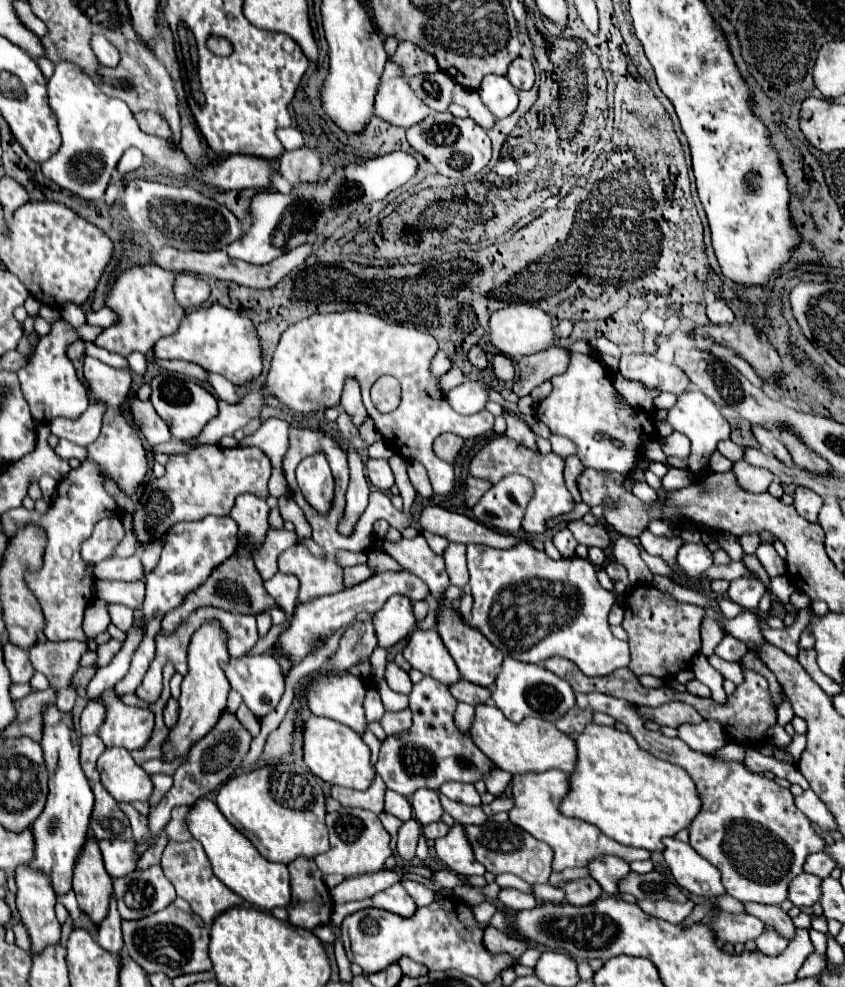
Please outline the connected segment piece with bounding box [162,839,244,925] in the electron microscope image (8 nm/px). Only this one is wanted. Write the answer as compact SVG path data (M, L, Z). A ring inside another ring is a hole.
M190 839L188 843L176 843L176 841L170 841L162 853L162 871L164 875L168 877L168 881L174 885L176 889L176 895L182 897L184 901L190 903L192 911L196 915L202 917L202 921L206 925L212 925L214 919L218 915L222 915L224 911L232 909L232 907L238 907L242 905L242 897L238 897L236 893L232 893L222 881L218 881L218 877L214 877L212 873L212 865L200 845L200 841L196 839Z

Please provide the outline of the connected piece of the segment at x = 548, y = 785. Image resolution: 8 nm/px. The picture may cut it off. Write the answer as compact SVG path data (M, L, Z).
M548 771L548 773L532 773L524 777L512 777L512 795L514 795L514 809L508 813L510 821L536 839L548 843L554 851L554 861L552 861L552 871L560 873L568 867L586 867L590 861L604 857L604 855L614 855L624 859L626 863L632 861L644 861L650 859L650 851L646 849L636 849L636 847L626 847L620 845L590 823L584 823L580 819L566 817L560 811L562 799L570 791L570 781L568 775L562 771Z

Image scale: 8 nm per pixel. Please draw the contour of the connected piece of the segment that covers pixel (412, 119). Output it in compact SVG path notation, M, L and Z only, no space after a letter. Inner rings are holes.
M390 57L380 77L374 111L380 119L404 129L420 123L432 113L432 109L412 91L404 67Z

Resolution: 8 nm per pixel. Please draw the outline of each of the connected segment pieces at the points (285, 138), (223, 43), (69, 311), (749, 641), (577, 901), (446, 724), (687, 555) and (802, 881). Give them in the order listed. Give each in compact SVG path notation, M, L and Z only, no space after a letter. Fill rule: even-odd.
M288 127L288 129L280 129L278 133L282 137L282 145L286 151L294 151L306 145L306 135L298 129L298 127Z
M212 37L212 39L208 41L208 47L210 47L210 51L214 51L216 55L230 55L230 53L232 53L232 45L230 45L226 39L216 39L216 37Z
M64 303L62 305L62 317L74 325L74 327L80 327L86 323L86 317L84 317L84 311L80 309L80 305L74 305L74 303Z
M744 611L740 617L736 619L724 619L722 617L722 625L728 633L732 633L734 637L738 637L740 641L744 641L748 645L750 651L756 651L760 649L766 639L762 637L760 633L760 627L758 627L758 617L754 611Z
M592 877L568 881L564 891L566 891L566 901L572 905L588 905L594 903L598 897L602 897L602 889Z
M424 677L414 685L410 693L410 711L414 717L412 727L408 733L402 731L386 737L380 747L376 771L388 789L410 797L422 787L438 789L446 781L484 781L484 777L494 769L494 763L472 743L470 733L462 733L456 727L456 705L458 701L452 697L450 689L436 679Z
M684 543L678 549L678 563L684 567L686 573L690 573L692 577L698 579L712 565L712 553L706 545Z
M802 873L800 877L796 877L796 881L792 881L788 889L788 899L796 907L812 907L814 903L820 901L820 897L822 897L822 877L810 873Z

